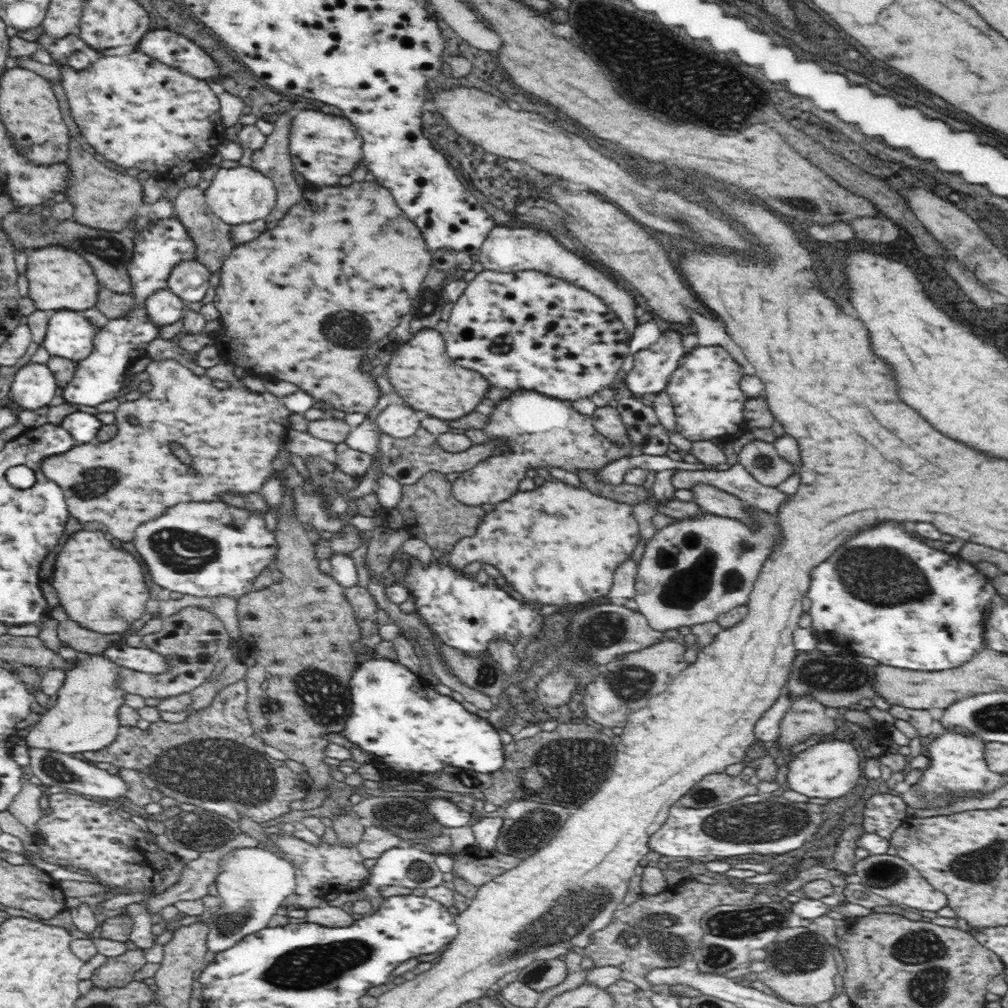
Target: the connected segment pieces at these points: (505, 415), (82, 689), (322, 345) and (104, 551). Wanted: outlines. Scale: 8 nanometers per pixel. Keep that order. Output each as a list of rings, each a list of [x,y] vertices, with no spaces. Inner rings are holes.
[[[512,391],[507,393],[502,405],[492,408],[492,414],[488,418],[488,426],[484,426],[484,435],[487,440],[502,438],[510,442],[508,452],[490,456],[466,472],[459,474],[453,484],[450,484],[453,502],[463,506],[482,506],[482,504],[498,504],[502,500],[508,500],[514,492],[518,492],[518,484],[526,478],[528,469],[562,469],[576,473],[577,471],[596,471],[605,468],[614,460],[634,453],[631,446],[617,446],[608,438],[602,437],[593,426],[591,416],[585,416],[577,412],[570,402],[551,399],[550,396],[542,396],[536,391]]]
[[[90,655],[90,660],[80,664],[78,668],[66,670],[66,681],[53,697],[53,705],[46,710],[35,725],[30,725],[31,730],[25,736],[28,748],[53,750],[62,754],[76,754],[76,752],[96,752],[112,744],[119,736],[120,721],[118,711],[124,705],[125,690],[120,686],[122,666],[114,664],[106,656]]]
[[[354,181],[348,186],[334,185],[333,187],[308,185],[307,190],[302,193],[302,200],[293,204],[281,219],[274,228],[262,232],[258,238],[234,247],[221,266],[220,281],[215,288],[216,295],[213,303],[217,310],[220,310],[220,320],[224,324],[224,330],[221,331],[230,336],[220,336],[216,340],[226,342],[228,338],[236,338],[236,346],[217,345],[217,348],[220,351],[224,350],[222,355],[228,363],[242,366],[244,371],[249,370],[258,376],[272,376],[276,380],[292,382],[300,386],[300,389],[312,396],[316,402],[326,401],[335,410],[345,413],[362,412],[366,416],[378,404],[382,394],[374,382],[376,378],[372,378],[372,373],[368,376],[360,372],[364,350],[372,342],[380,340],[384,334],[393,332],[392,329],[400,324],[400,318],[409,312],[414,296],[419,293],[420,284],[430,270],[430,249],[426,246],[422,233],[398,206],[390,191],[386,190],[386,187],[378,186],[374,181]]]
[[[80,530],[66,540],[54,564],[52,586],[69,620],[100,634],[129,630],[130,620],[142,618],[148,602],[142,564],[126,550],[114,548],[100,530]],[[116,562],[120,568],[116,568]]]

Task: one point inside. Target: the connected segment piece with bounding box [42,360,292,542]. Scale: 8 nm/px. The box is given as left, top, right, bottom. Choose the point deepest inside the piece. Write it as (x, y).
(131, 479)

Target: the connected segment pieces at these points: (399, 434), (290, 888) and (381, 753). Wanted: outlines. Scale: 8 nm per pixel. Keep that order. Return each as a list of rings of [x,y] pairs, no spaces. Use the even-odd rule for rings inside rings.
[[[403,405],[388,406],[377,417],[377,424],[382,433],[398,439],[412,437],[421,428],[422,414]]]
[[[260,847],[232,849],[219,860],[219,864],[221,871],[214,885],[222,908],[213,910],[207,923],[207,946],[214,953],[232,948],[250,932],[266,928],[280,904],[294,893],[295,888],[294,868],[290,863]]]
[[[366,657],[354,671],[350,680],[351,709],[349,719],[341,730],[342,736],[353,742],[363,752],[372,754],[372,762],[378,766],[379,776],[396,777],[406,784],[415,782],[418,774],[442,772],[446,766],[477,771],[484,774],[497,772],[504,764],[504,749],[492,717],[466,710],[460,701],[442,695],[428,686],[428,681],[411,672],[401,663],[388,658]]]

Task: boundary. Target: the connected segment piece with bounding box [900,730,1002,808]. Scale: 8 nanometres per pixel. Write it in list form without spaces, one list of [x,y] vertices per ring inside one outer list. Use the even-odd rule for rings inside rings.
[[[946,730],[940,738],[930,742],[927,751],[932,766],[928,766],[918,783],[900,794],[904,804],[912,808],[940,808],[998,790],[1002,786],[1002,775],[992,773],[988,768],[983,758],[985,743],[974,735],[960,735],[956,730]]]

